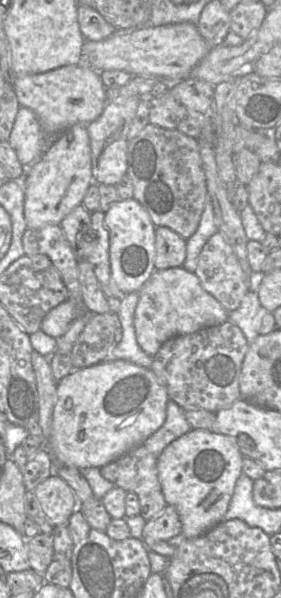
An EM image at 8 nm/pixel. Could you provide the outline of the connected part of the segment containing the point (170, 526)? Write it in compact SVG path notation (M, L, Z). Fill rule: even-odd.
M170 505L156 517L148 520L143 528L142 541L153 545L158 541L167 541L182 532L181 521L176 509Z

